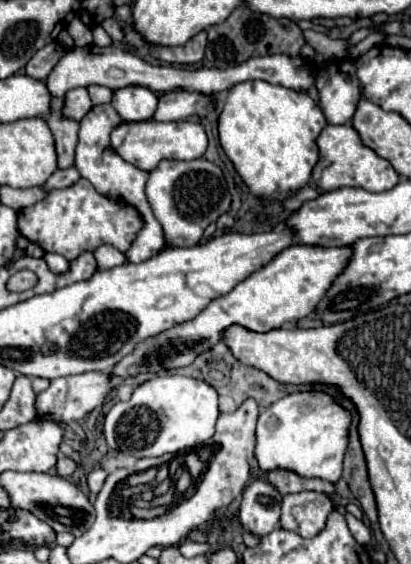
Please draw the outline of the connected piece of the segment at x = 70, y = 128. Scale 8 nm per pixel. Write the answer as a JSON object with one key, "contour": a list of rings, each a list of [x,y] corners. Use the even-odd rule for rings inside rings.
{"contour":[[[52,98],[50,114],[48,114],[48,126],[56,140],[56,152],[58,152],[58,168],[70,168],[74,166],[74,150],[78,144],[78,122],[70,120],[62,114],[64,98]]]}

